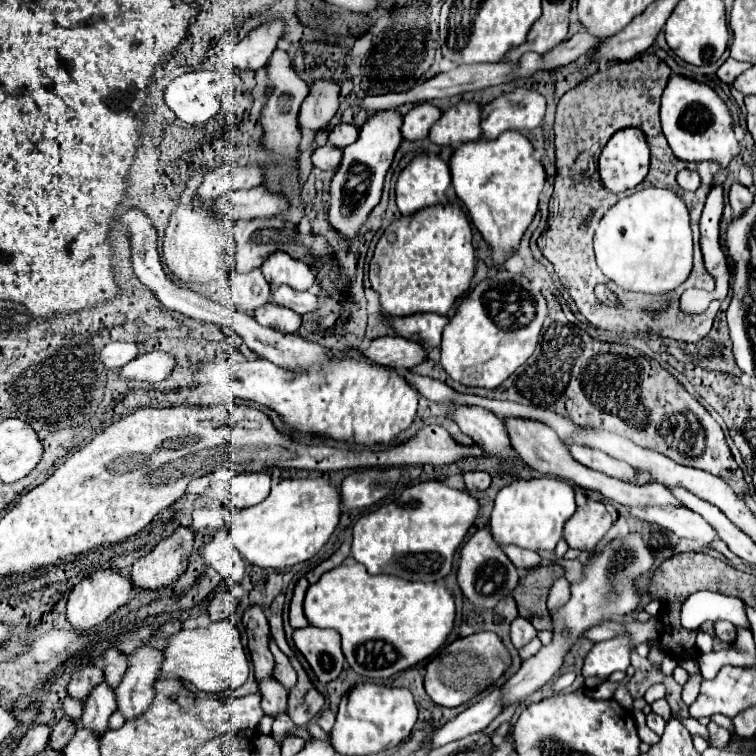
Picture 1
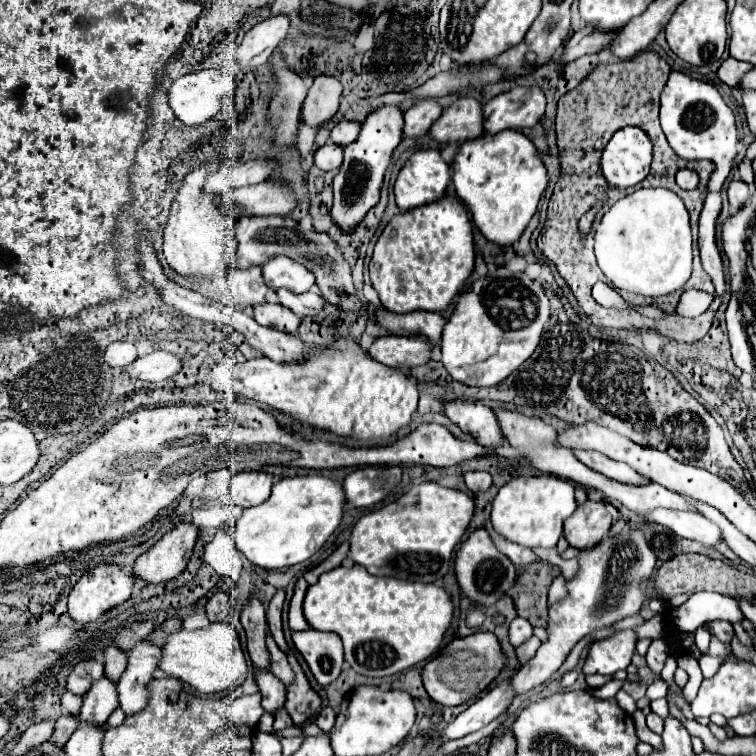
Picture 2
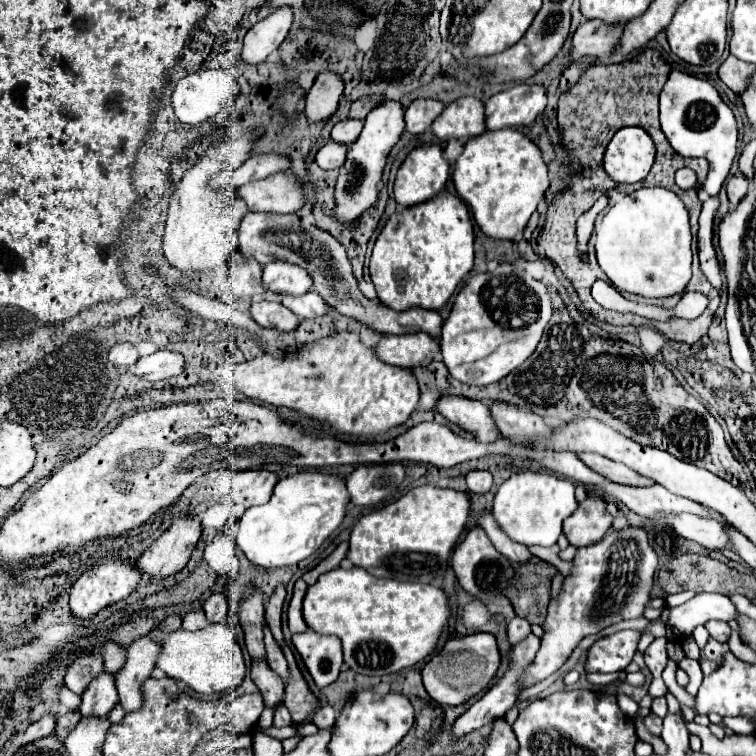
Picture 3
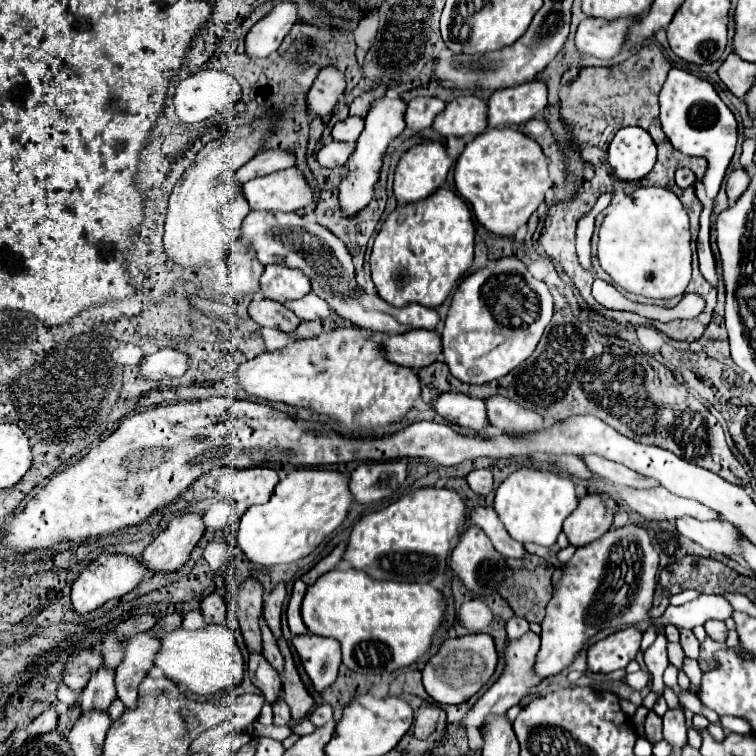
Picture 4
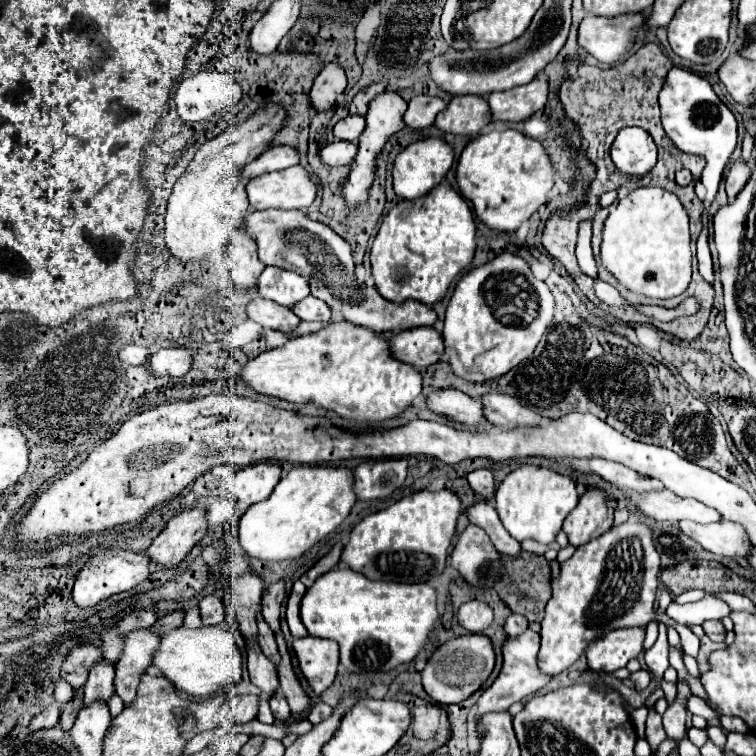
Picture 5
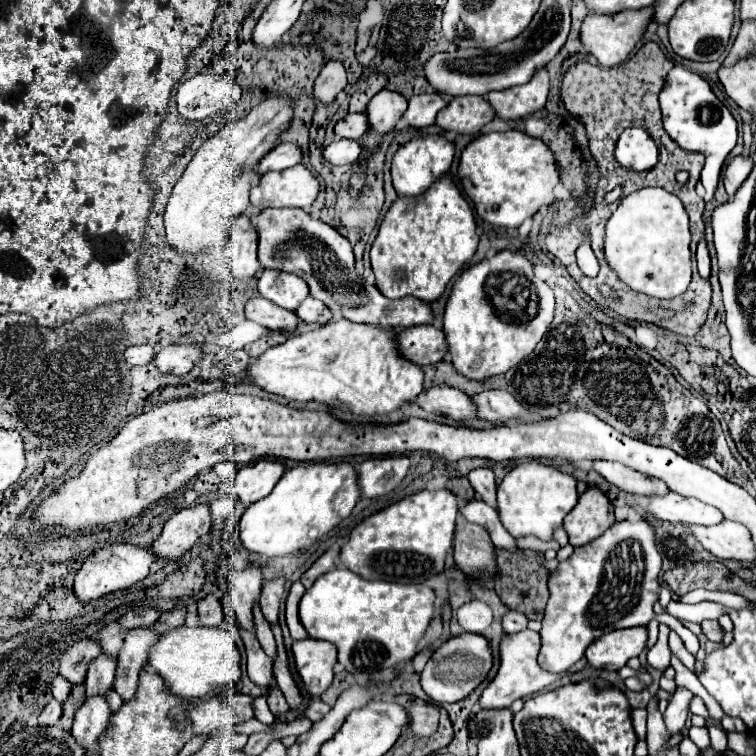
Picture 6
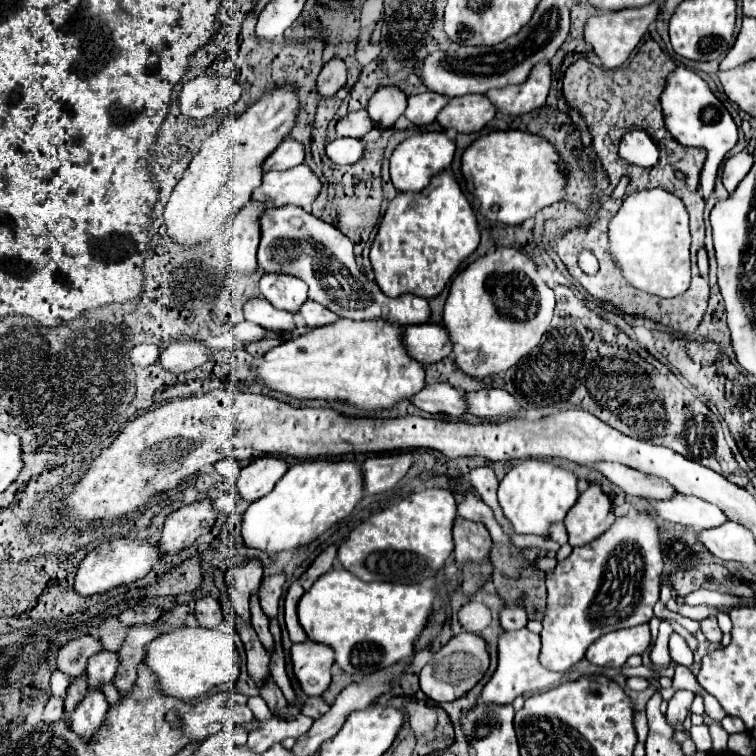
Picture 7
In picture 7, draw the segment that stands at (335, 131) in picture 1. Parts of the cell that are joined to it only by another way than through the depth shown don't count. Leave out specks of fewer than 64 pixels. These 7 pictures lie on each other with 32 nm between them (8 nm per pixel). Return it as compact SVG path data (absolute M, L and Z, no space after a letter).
M358 110L358 112L350 112L348 116L344 116L338 124L336 124L336 136L346 136L346 138L362 138L366 132L370 132L374 128L372 120L368 120L368 112L366 110Z

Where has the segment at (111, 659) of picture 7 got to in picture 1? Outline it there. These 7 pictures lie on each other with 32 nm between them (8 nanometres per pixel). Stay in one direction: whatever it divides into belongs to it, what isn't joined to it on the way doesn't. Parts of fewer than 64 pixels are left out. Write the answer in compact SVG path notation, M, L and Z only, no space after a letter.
M106 682L96 686L90 694L90 698L84 702L84 714L80 724L88 730L92 730L98 738L104 736L108 730L108 718L112 712L116 712L116 700L114 700L114 690L108 688Z

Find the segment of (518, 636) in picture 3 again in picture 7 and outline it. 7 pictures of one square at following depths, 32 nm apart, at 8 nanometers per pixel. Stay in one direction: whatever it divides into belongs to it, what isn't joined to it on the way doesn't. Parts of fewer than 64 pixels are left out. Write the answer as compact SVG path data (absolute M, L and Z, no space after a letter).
M504 604L504 610L500 612L500 624L506 632L522 630L522 628L526 628L526 622L528 622L528 618L520 604Z

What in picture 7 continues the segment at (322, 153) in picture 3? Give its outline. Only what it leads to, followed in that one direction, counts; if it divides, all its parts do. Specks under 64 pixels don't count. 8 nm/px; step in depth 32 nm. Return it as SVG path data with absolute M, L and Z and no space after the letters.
M336 138L326 146L326 156L334 164L354 164L364 154L364 142L356 138Z

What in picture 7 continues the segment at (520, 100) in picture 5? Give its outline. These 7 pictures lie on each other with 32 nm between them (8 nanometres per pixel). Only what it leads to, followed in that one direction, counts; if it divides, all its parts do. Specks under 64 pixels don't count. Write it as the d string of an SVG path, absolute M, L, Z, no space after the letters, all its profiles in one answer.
M540 64L540 68L532 72L528 82L512 86L512 88L492 90L488 92L488 98L502 114L522 116L542 108L546 104L548 90L550 90L550 66Z

